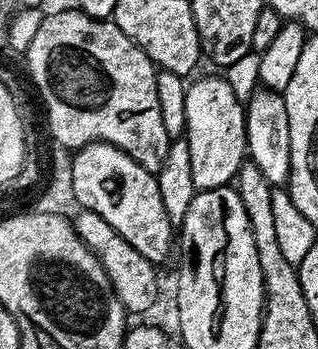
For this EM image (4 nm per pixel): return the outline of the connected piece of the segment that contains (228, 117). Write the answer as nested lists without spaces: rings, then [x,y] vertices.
[[[203,77],[195,82],[192,80],[185,95],[185,119],[187,120],[185,140],[189,143],[196,190],[230,186],[238,178],[239,169],[247,157],[247,114],[241,97],[239,101],[234,87],[223,77]]]

